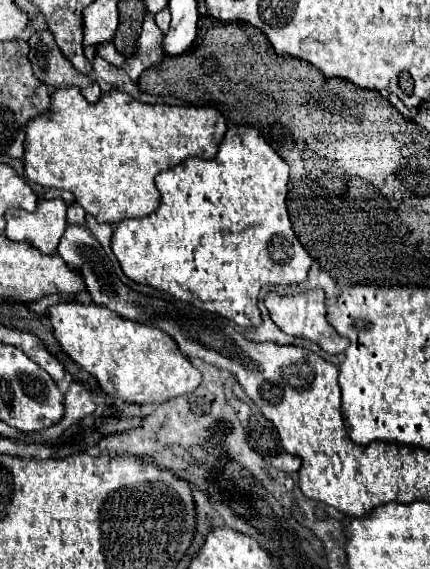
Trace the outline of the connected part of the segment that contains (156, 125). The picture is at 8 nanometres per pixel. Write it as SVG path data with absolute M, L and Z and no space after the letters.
M60 88L52 94L52 110L28 124L24 142L24 174L28 180L44 188L72 192L76 202L98 222L118 224L124 218L152 214L160 204L160 192L154 184L154 176L188 156L212 160L218 154L218 146L226 130L224 114L212 106L152 106L134 100L122 90L102 94L96 104L90 104L80 94L80 88Z

